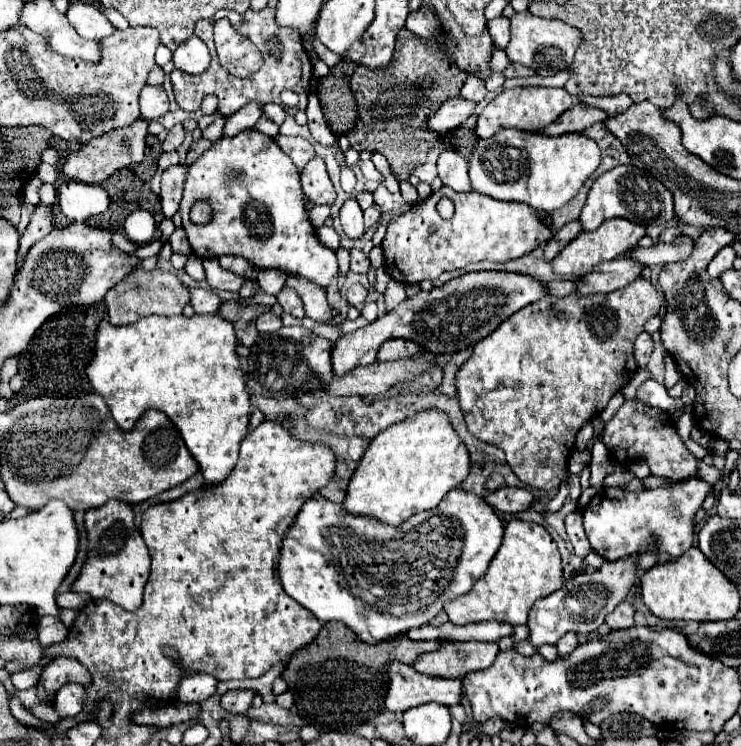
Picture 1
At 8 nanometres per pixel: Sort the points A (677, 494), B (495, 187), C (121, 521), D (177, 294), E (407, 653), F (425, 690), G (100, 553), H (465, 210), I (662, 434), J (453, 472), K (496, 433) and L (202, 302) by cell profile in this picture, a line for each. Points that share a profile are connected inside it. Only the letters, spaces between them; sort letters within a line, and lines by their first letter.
A
B
C G
D
E
F
H
I
J
K
L

